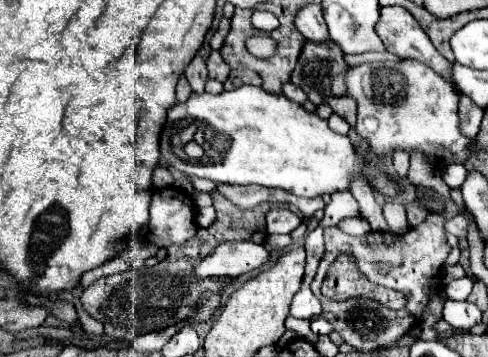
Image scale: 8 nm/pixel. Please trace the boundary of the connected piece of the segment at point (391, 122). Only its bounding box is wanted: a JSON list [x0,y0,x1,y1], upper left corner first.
[346,59,472,165]

